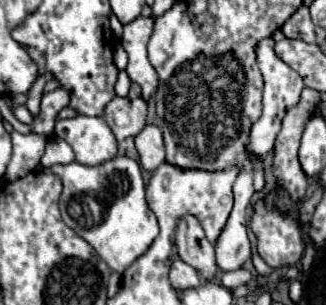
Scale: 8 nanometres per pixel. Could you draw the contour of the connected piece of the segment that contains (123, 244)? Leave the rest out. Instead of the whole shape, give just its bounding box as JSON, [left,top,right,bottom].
[42,155,160,273]

